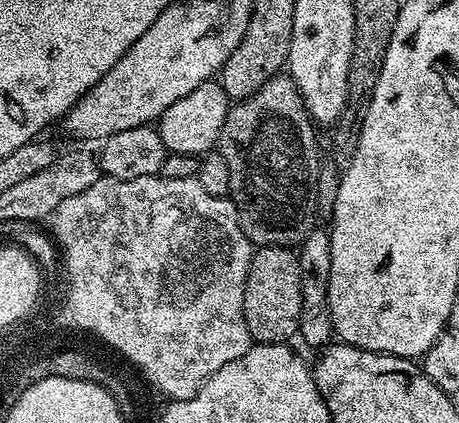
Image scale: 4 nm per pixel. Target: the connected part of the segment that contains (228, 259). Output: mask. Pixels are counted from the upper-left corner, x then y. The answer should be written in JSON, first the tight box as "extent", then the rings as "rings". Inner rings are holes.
{"extent":[50,175,254,400],"rings":[[[159,175],[150,177],[134,177],[133,179],[109,179],[101,177],[90,185],[90,189],[82,189],[82,193],[74,193],[74,197],[66,197],[58,209],[54,209],[50,216],[50,235],[54,238],[57,247],[67,252],[69,270],[72,273],[72,302],[76,306],[76,320],[84,326],[99,331],[105,339],[111,340],[116,347],[123,348],[124,352],[132,355],[132,359],[144,367],[145,372],[152,377],[153,388],[169,400],[193,399],[198,389],[222,365],[242,357],[252,346],[254,340],[248,331],[244,316],[244,290],[246,277],[252,264],[254,245],[240,228],[240,218],[231,198],[219,199],[206,189],[194,177],[190,179],[161,179]]]}

